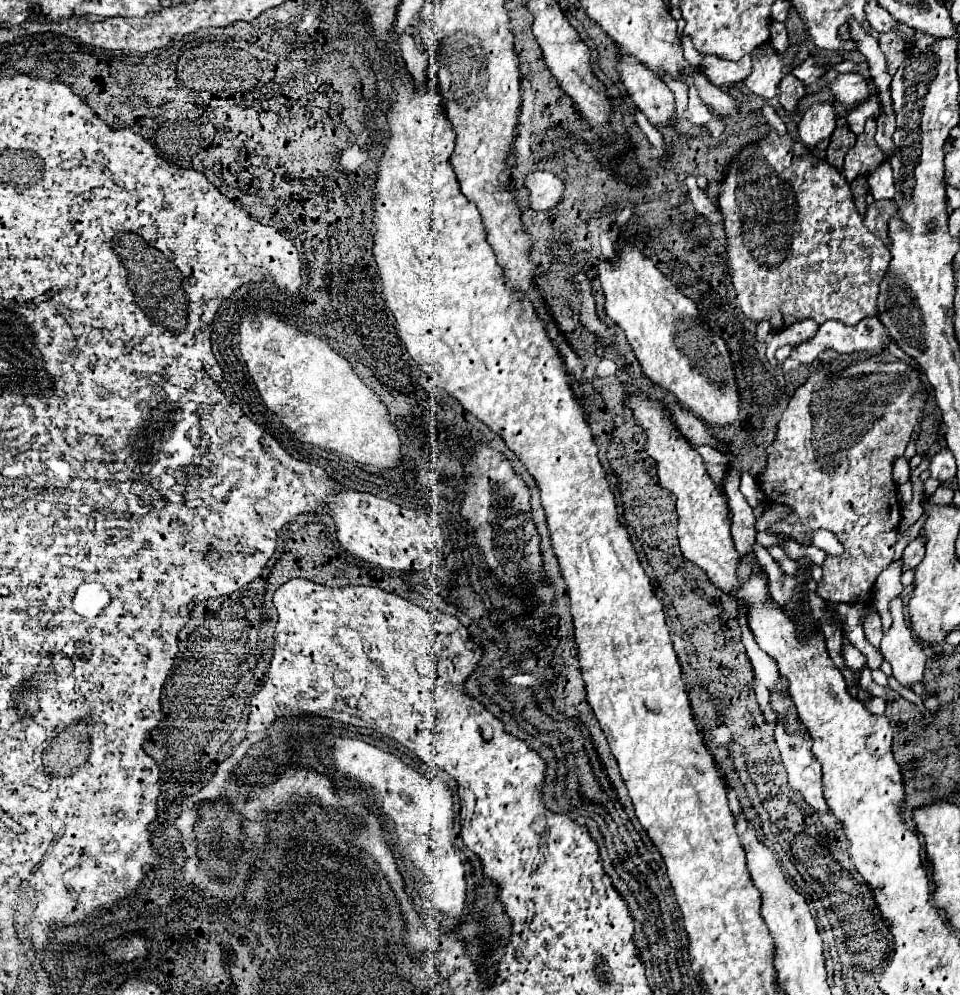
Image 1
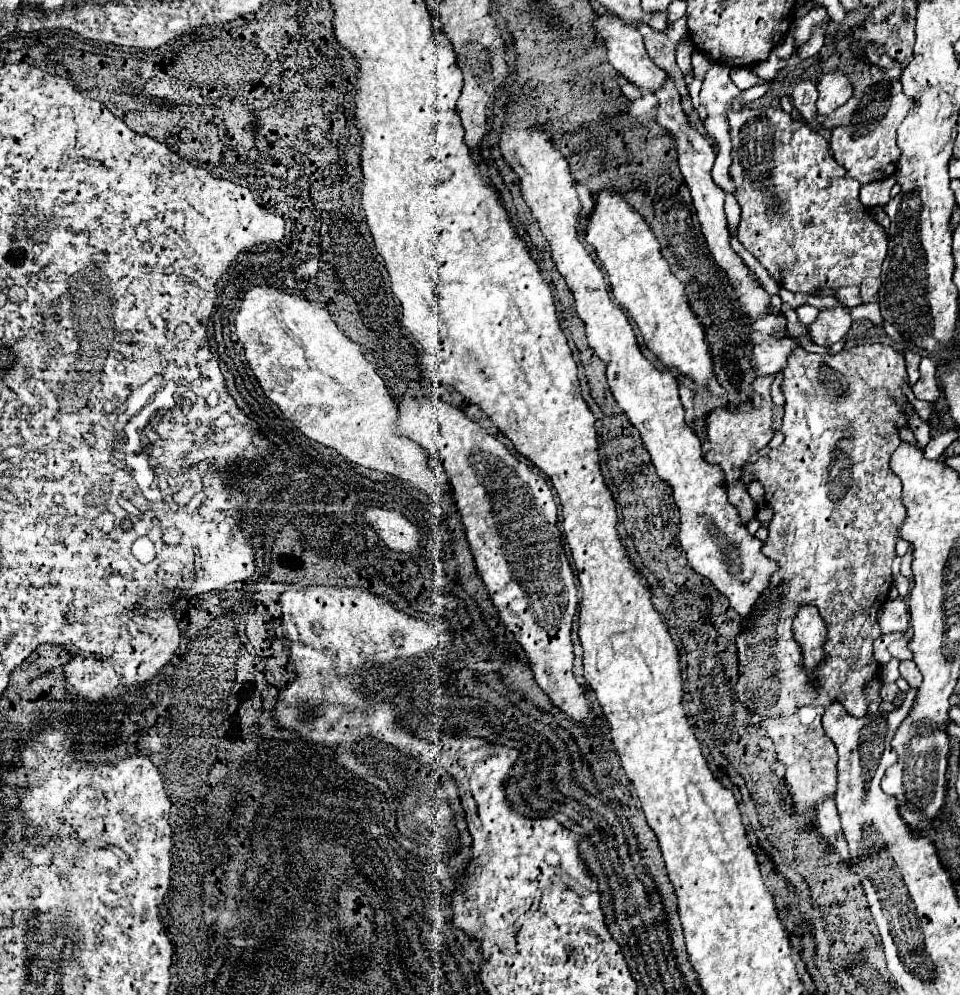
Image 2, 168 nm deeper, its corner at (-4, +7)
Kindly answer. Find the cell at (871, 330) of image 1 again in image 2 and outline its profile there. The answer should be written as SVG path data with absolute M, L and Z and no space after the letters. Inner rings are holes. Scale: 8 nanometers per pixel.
M786 337L786 339L766 339L764 343L756 345L750 353L752 359L752 369L758 375L772 375L778 373L784 365L786 365L786 357L788 351L798 343L798 339L794 337Z

